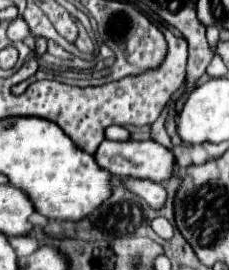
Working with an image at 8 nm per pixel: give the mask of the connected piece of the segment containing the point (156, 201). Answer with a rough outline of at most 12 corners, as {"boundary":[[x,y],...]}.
{"boundary":[[128,179],[126,187],[152,209],[162,209],[166,189],[150,179]]}

